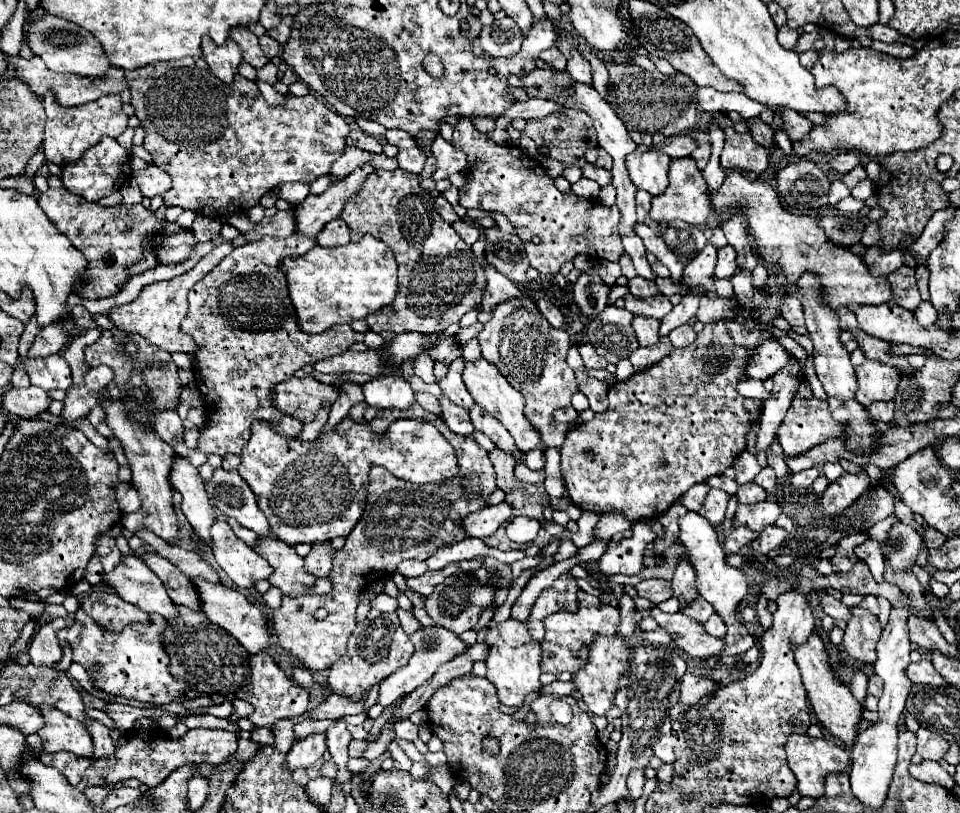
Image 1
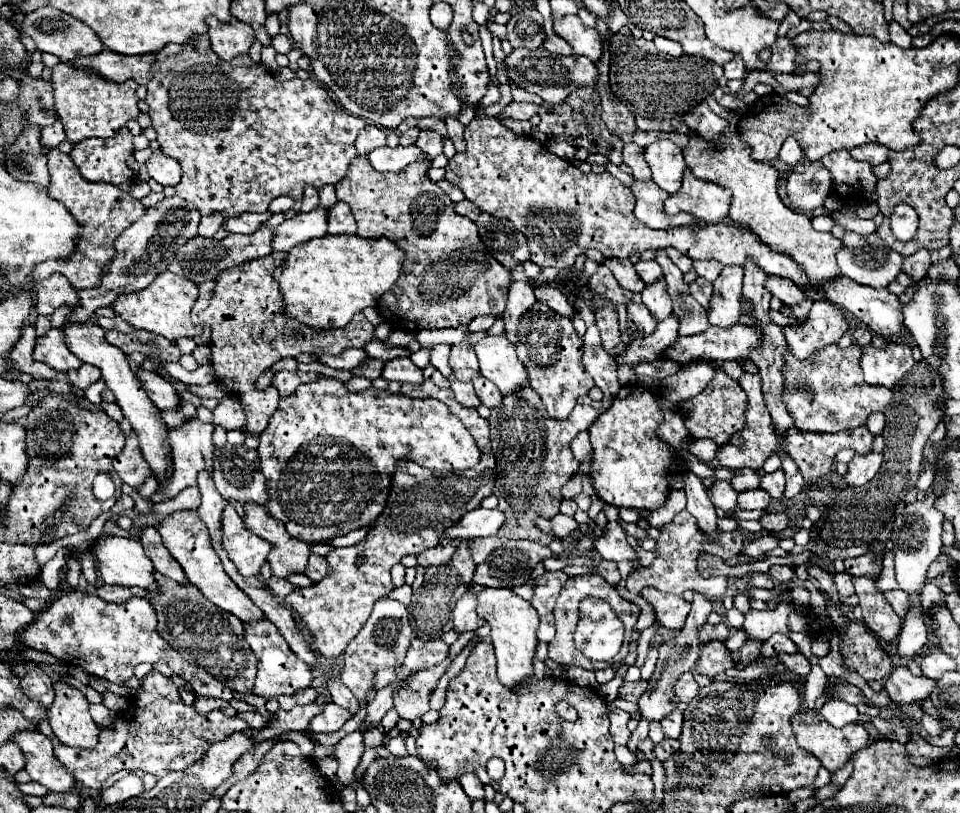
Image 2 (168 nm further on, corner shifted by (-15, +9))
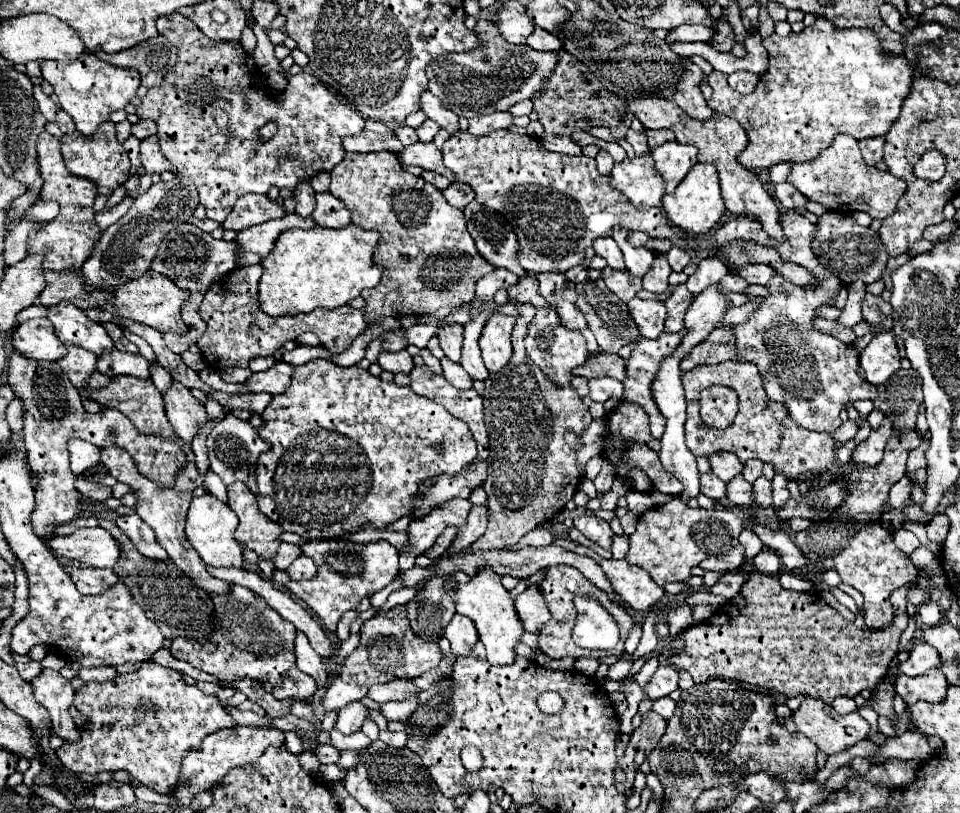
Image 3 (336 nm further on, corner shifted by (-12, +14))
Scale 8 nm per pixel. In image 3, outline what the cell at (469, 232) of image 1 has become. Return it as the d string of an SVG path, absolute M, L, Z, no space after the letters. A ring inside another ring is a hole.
M452 182L448 188L442 190L442 194L444 194L444 198L446 198L448 204L452 204L452 206L456 206L456 208L460 208L460 210L462 210L468 202L474 200L474 192L470 190L468 184L462 184L462 182Z

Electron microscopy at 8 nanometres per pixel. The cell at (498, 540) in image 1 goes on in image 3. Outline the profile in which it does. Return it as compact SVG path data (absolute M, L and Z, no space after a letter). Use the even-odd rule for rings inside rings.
M518 304L520 318L512 332L514 354L510 362L500 370L492 372L484 382L484 422L490 436L490 456L488 456L488 478L482 488L488 494L488 528L472 550L492 550L516 544L524 534L536 526L552 520L582 482L582 472L578 470L576 454L572 446L566 444L566 432L574 432L580 442L582 432L590 426L592 416L582 404L582 398L572 386L556 388L532 364L526 354L524 338L530 320L534 320L534 306Z

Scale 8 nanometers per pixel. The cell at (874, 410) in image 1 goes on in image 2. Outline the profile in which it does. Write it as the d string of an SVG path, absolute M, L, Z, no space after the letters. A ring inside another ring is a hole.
M829 345L819 351L819 355L813 359L813 365L797 361L791 353L787 353L787 393L783 395L783 401L787 403L787 411L791 413L797 429L811 433L839 433L843 429L855 429L863 425L867 417L875 411L885 411L893 391L867 385L863 381L859 359L859 345L851 345L847 349Z

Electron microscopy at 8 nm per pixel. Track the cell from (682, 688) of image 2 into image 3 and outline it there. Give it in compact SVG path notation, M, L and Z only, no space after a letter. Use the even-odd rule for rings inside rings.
M658 666L654 676L648 680L644 694L646 694L646 698L656 700L656 698L668 696L676 688L678 688L678 672L672 666Z

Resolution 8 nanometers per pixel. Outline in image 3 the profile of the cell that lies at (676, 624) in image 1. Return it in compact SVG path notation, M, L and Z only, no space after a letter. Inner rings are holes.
M566 540L566 544L562 542L562 546L578 552L578 554L586 554L586 556L594 558L606 572L616 594L634 610L650 610L664 596L664 590L650 578L650 574L634 564L628 564L626 558L606 560L606 558L598 556L594 550L574 544L570 540Z

